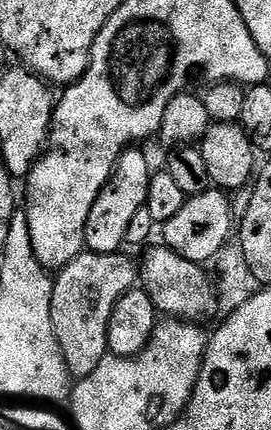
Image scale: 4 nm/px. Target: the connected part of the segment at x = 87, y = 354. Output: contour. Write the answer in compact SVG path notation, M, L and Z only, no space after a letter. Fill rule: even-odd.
M85 252L79 254L74 260L70 260L70 264L66 264L55 275L52 283L52 303L50 304L50 316L52 317L52 323L54 324L54 336L58 336L58 348L62 348L62 356L66 360L66 368L72 373L73 379L79 380L90 376L90 372L94 372L94 368L98 368L98 364L102 364L104 358L109 357L108 352L108 325L110 324L110 316L114 312L114 304L118 304L118 300L126 292L130 292L134 289L138 282L138 262L134 257L124 254L128 252L117 252L114 254L94 254L91 252Z

